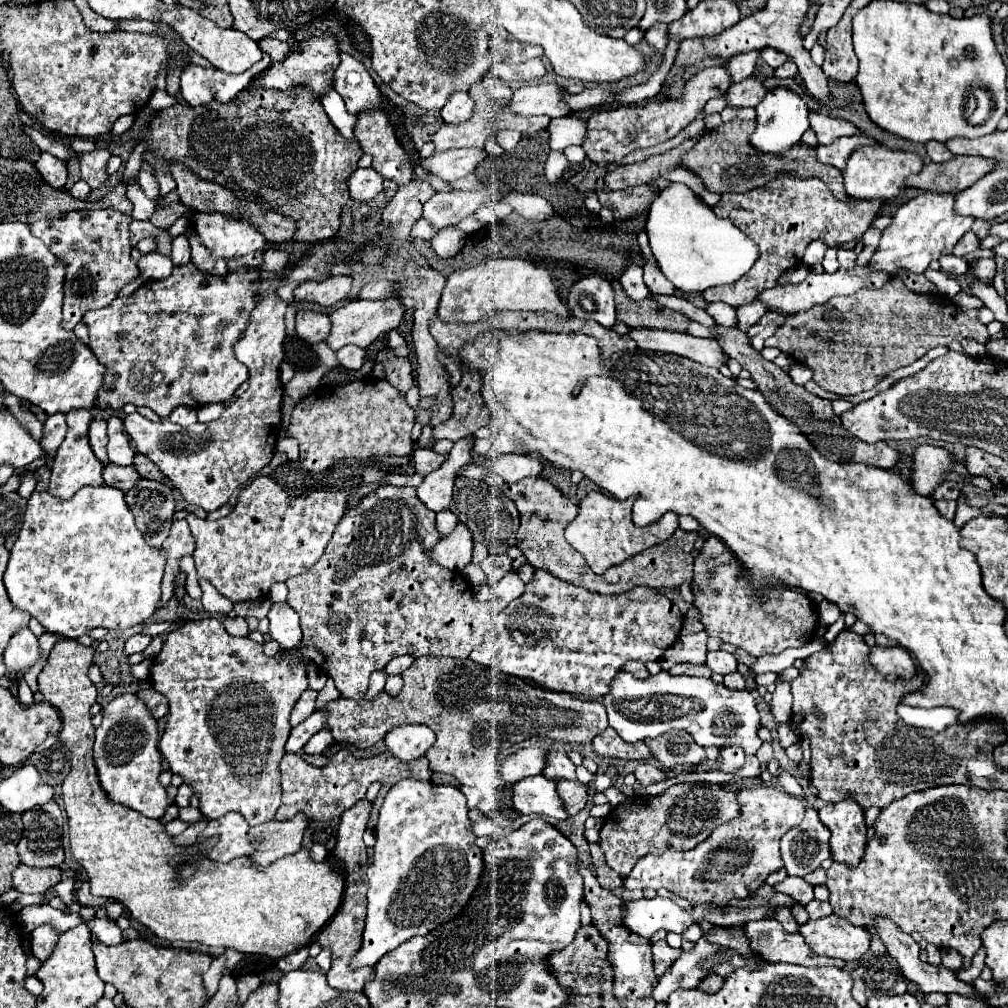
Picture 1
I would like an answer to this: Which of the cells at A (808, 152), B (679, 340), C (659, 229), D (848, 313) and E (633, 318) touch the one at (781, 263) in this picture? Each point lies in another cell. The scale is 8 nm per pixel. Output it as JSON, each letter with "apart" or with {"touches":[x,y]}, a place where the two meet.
{"A":{"touches":[796,177]},"B":"apart","C":{"touches":[746,236]},"D":"apart","E":"apart"}

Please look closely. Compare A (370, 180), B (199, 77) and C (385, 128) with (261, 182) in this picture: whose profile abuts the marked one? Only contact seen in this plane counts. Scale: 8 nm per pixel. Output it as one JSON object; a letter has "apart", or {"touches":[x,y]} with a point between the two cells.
{"A":{"touches":[347,183]},"B":{"touches":[223,102]},"C":{"touches":[359,147]}}

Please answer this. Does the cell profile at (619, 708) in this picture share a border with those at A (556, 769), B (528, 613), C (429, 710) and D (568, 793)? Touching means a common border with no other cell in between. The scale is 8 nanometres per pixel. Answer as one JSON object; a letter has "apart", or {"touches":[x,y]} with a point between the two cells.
{"A":"apart","B":{"touches":[609,683]},"C":{"touches":[606,714]},"D":"apart"}

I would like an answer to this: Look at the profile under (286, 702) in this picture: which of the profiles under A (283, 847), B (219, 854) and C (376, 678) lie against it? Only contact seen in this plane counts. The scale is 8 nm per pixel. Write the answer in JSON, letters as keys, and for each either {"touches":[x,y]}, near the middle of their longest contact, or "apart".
{"A":{"touches":[263,822]},"B":{"touches":[232,811]},"C":"apart"}

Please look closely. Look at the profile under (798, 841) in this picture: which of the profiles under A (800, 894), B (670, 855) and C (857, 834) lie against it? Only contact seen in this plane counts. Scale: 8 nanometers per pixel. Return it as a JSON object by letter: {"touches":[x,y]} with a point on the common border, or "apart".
{"A":{"touches":[796,876]},"B":{"touches":[786,832]},"C":{"touches":[827,829]}}

